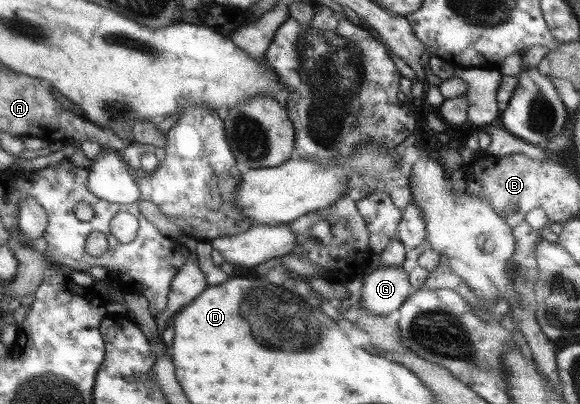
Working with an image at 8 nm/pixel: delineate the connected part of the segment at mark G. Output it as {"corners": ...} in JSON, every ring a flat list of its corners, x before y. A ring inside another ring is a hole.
{"corners":[[378,267,362,277,358,306,370,314,385,317,392,310,398,310,407,299,408,288,408,273,403,267]]}

